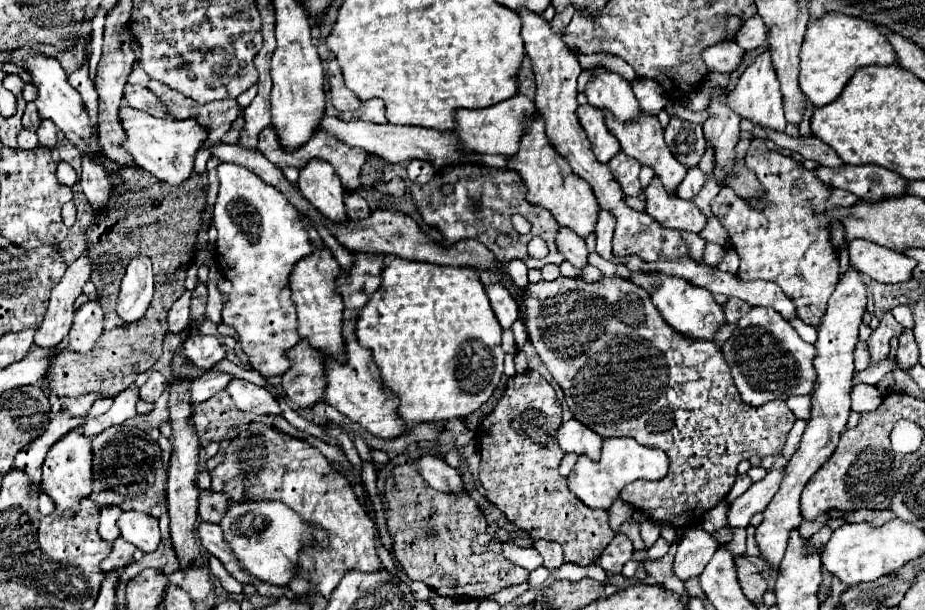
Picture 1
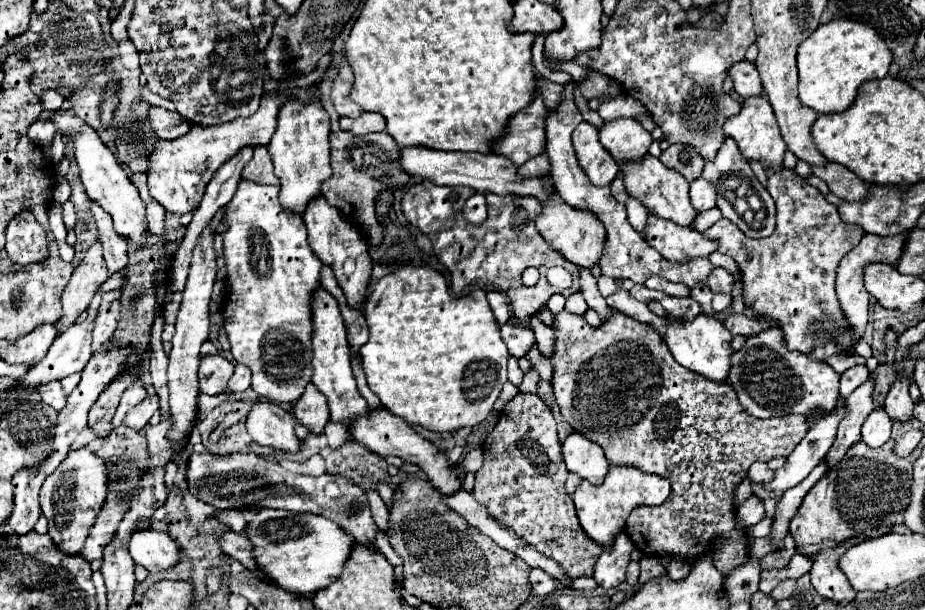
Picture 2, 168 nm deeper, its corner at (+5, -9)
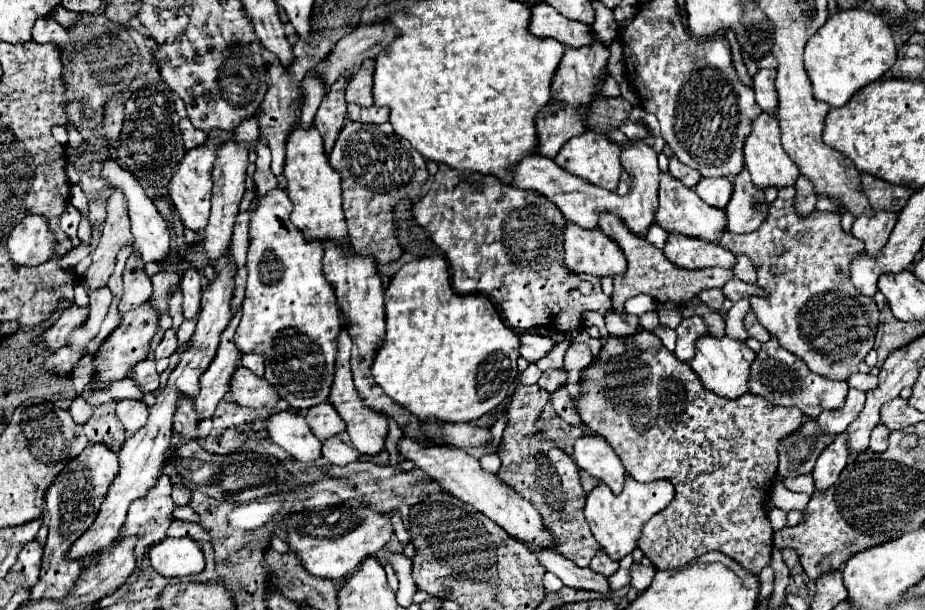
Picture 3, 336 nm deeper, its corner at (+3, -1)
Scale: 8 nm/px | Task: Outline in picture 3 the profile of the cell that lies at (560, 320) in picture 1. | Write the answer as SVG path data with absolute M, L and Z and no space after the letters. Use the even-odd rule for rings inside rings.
M640 330L638 334L628 338L610 336L602 346L598 362L586 368L586 376L580 380L580 386L584 394L576 400L576 408L582 422L614 448L628 476L632 476L636 482L668 480L676 488L674 502L670 502L670 506L662 510L662 514L650 518L650 522L642 530L642 538L638 540L638 548L656 566L656 570L672 570L686 566L694 558L712 550L734 558L752 574L760 574L760 570L770 564L774 532L764 504L772 492L778 468L776 444L786 438L786 434L798 430L804 420L798 408L772 406L766 398L756 394L744 394L738 400L718 398L716 394L710 394L702 386L702 382L698 382L694 370L690 370L688 364L678 362L678 358L666 350L660 338L646 330ZM606 366L620 366L624 370L606 370ZM638 408L640 414L644 414L642 408L648 412L646 416L650 424L646 430L634 426L634 410Z

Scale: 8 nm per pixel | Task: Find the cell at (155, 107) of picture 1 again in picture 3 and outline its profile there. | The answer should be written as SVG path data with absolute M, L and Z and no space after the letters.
M186 118L180 122L180 130L182 130L182 138L184 138L184 146L186 150L192 150L194 146L202 146L206 142L206 132L198 130L192 126L192 122Z

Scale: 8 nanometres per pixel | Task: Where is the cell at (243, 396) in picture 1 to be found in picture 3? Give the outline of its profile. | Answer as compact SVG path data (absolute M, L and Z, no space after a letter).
M280 412L268 418L268 436L300 462L314 462L322 456L322 442L312 434L300 412Z

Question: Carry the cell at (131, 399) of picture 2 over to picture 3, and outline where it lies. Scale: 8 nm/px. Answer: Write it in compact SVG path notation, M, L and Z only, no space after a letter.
M142 360L138 366L134 366L134 384L142 390L154 392L160 386L160 374L156 372L156 362L154 360Z

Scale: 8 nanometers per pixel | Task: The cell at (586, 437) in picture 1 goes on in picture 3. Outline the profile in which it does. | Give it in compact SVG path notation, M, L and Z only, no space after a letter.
M582 436L574 444L574 462L580 470L586 470L600 482L604 482L614 494L622 492L626 470L614 450L600 436Z

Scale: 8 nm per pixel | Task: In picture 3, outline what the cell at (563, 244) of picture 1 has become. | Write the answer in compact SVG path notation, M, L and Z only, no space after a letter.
M614 312L606 316L606 326L608 326L608 332L610 332L612 336L622 336L622 338L636 334L636 330L642 328L640 322L638 322L638 316L614 314Z

